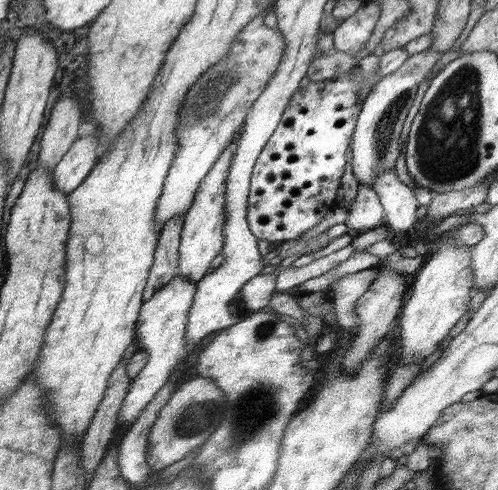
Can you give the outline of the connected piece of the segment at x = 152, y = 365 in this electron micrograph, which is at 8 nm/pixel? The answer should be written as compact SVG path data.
M176 276L170 283L155 292L150 300L144 301L141 307L141 318L137 326L138 341L136 346L142 352L148 353L146 366L132 378L128 392L124 397L119 415L119 426L116 430L116 438L120 436L136 422L141 412L149 406L157 392L168 382L171 372L177 364L187 357L185 332L189 324L189 312L193 306L193 299L197 292L197 282L186 280L182 276Z

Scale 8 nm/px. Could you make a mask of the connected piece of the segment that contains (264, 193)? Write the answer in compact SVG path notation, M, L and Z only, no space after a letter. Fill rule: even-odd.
M360 69L354 73L340 75L326 80L313 80L304 88L296 91L279 126L269 139L268 146L258 155L253 166L252 182L249 188L248 220L250 229L259 240L279 246L282 243L298 240L306 230L312 229L326 212L334 210L336 190L340 188L340 178L346 166L346 150L353 138L352 132L357 126L361 104L358 103L358 91L362 77Z

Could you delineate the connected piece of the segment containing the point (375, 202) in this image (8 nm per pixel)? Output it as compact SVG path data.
M359 185L358 193L347 211L345 226L350 227L353 235L385 226L382 220L384 214L382 208L378 193L372 187Z

